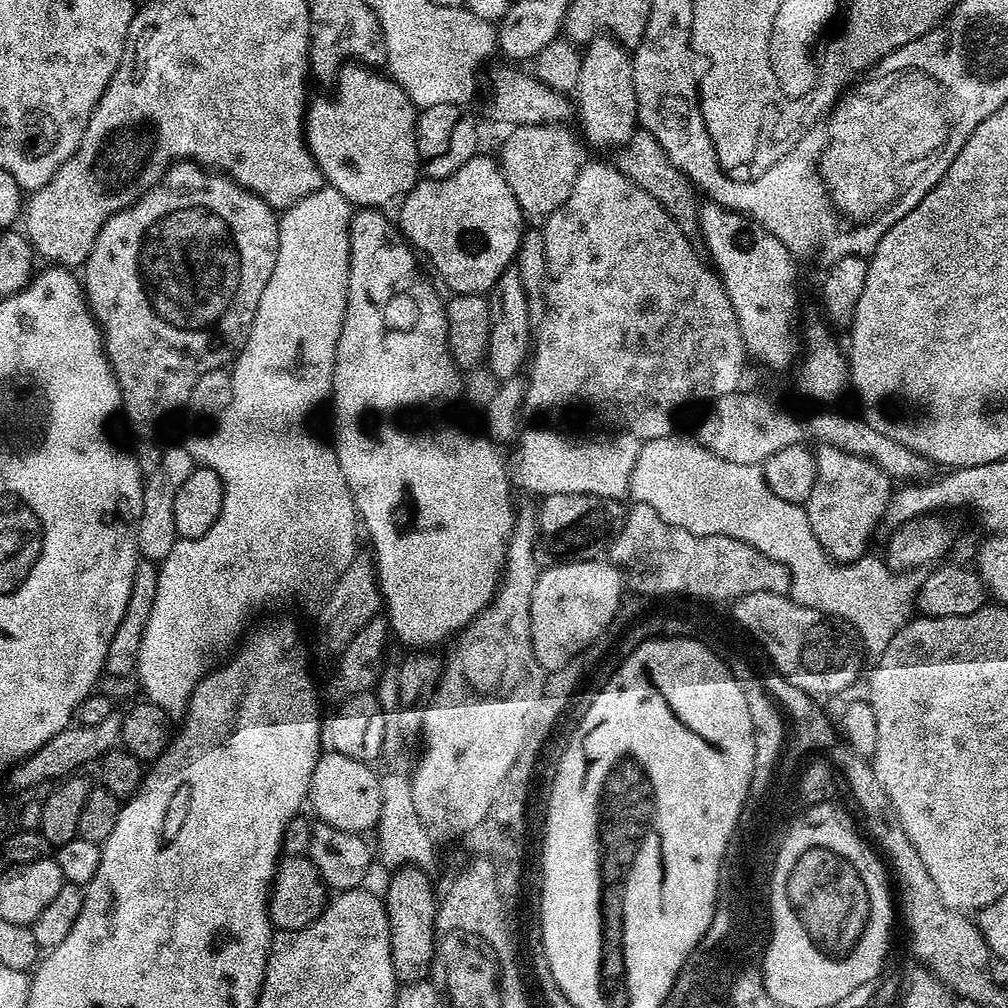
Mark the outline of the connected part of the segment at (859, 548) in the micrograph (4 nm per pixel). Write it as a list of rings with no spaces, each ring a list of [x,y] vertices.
[[[821,444],[814,453],[817,477],[806,501],[810,530],[831,560],[849,564],[869,551],[868,539],[885,519],[894,484],[873,460],[838,450],[838,446]]]

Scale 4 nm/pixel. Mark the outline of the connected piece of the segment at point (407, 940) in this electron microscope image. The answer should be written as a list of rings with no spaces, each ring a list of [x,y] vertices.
[[[406,864],[391,873],[392,881],[388,884],[388,893],[383,893],[384,908],[388,911],[390,922],[390,962],[400,984],[413,984],[415,980],[429,979],[432,971],[432,959],[436,956],[436,910],[438,892],[432,889],[432,880],[423,867]]]

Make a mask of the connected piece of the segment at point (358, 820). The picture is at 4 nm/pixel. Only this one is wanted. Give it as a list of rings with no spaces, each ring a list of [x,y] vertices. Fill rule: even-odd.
[[[325,751],[314,766],[314,774],[310,778],[308,800],[310,808],[316,811],[315,819],[321,824],[329,824],[338,830],[368,834],[377,827],[382,809],[380,793],[380,776],[372,773],[367,764],[354,758],[346,758],[346,754]]]

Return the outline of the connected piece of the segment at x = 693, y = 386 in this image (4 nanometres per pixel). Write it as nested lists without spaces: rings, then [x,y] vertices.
[[[581,163],[578,178],[574,178],[574,190],[570,190],[570,198],[566,198],[566,202],[558,210],[554,210],[543,221],[542,231],[544,234],[544,245],[546,246],[546,283],[544,285],[544,311],[545,315],[538,321],[540,328],[536,332],[536,344],[534,340],[534,351],[530,356],[530,368],[532,364],[532,373],[526,376],[526,404],[527,407],[537,408],[540,412],[545,412],[548,416],[557,416],[560,420],[585,420],[588,424],[601,424],[604,430],[630,430],[632,435],[638,437],[641,442],[645,440],[663,440],[669,435],[668,432],[672,428],[672,423],[676,420],[676,411],[684,408],[687,404],[692,404],[695,400],[705,400],[711,402],[717,400],[722,394],[730,394],[737,391],[741,387],[740,379],[744,376],[744,360],[746,361],[746,353],[744,343],[742,342],[742,334],[738,330],[738,318],[734,318],[734,306],[730,306],[730,298],[726,294],[724,284],[720,281],[719,275],[707,263],[700,261],[700,256],[696,253],[697,249],[686,238],[686,234],[682,234],[682,230],[678,230],[678,226],[674,222],[674,218],[670,218],[670,214],[666,214],[666,210],[660,203],[650,194],[646,194],[646,190],[642,190],[642,186],[638,186],[630,178],[626,178],[611,163],[608,164],[588,164]]]

